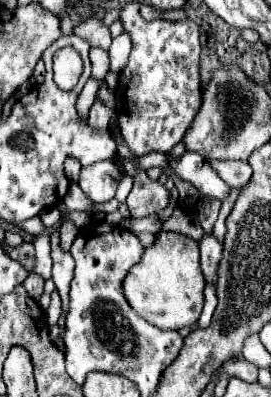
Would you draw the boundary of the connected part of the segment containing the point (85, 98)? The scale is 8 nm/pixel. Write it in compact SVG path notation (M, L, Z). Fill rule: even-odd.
M90 77L90 79L88 79L88 83L84 85L84 89L82 89L80 97L78 97L78 111L80 111L80 115L82 115L84 119L88 117L88 107L94 103L98 89L100 89L100 83L98 83L96 79L92 79L92 77Z

